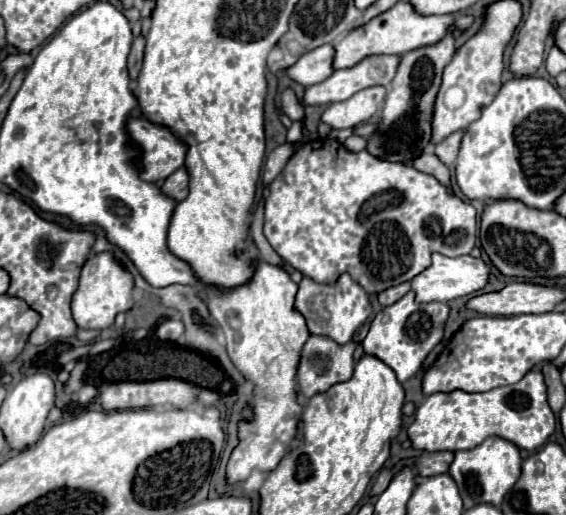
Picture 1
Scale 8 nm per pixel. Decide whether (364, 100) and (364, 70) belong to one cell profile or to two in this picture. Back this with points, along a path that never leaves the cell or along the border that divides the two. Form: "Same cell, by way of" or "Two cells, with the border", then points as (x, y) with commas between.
Two cells, with the border (326, 106), (346, 101), (355, 93), (369, 87), (382, 85), (388, 88)

